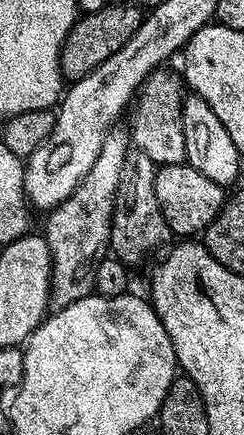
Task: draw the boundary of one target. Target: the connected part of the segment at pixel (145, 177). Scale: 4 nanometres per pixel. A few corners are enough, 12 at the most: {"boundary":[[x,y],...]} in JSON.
{"boundary":[[127,155],[109,246],[142,263],[171,242],[156,201],[158,167]]}

